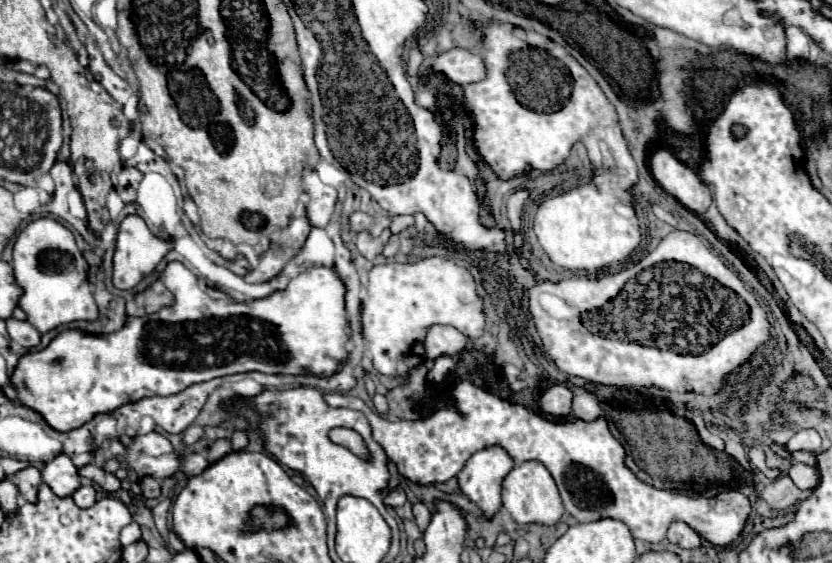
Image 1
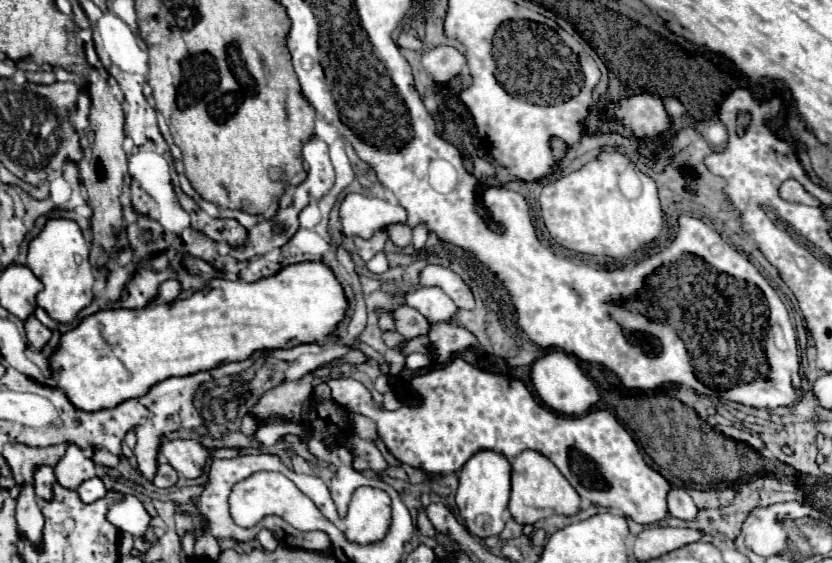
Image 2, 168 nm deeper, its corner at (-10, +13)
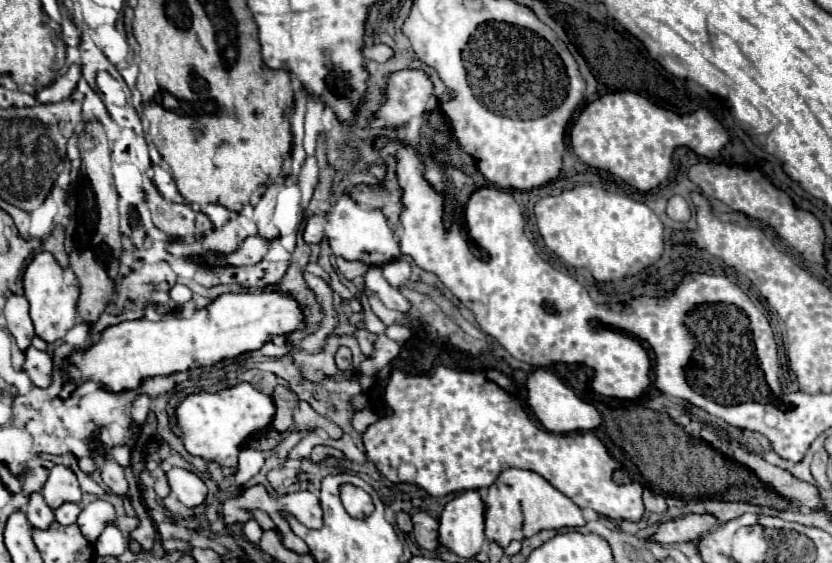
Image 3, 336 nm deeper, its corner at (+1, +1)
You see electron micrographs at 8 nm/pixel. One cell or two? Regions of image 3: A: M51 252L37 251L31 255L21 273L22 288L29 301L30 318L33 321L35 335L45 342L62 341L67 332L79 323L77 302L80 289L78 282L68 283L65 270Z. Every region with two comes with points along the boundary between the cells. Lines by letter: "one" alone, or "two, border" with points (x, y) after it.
A: one

